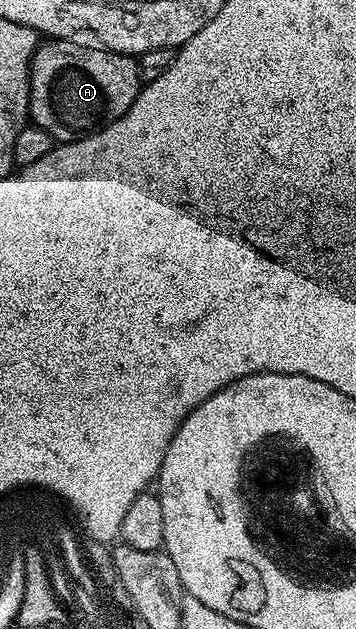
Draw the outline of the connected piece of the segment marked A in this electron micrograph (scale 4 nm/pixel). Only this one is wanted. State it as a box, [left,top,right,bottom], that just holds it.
[29,39,143,143]

